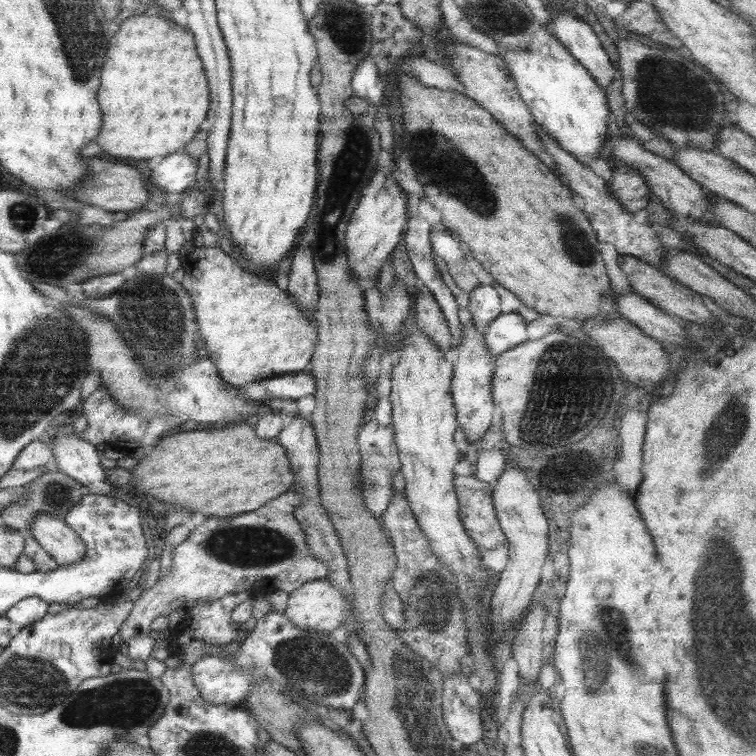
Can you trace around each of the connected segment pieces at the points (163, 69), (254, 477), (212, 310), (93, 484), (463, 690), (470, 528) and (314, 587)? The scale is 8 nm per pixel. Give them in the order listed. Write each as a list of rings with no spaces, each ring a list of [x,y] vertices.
[[[138,14],[128,16],[120,24],[118,32],[114,34],[114,38],[110,38],[109,48],[107,49],[106,64],[104,64],[104,70],[102,70],[101,78],[102,84],[100,84],[100,90],[98,90],[98,104],[102,108],[102,114],[104,114],[104,120],[102,130],[96,138],[96,144],[100,145],[103,156],[117,160],[117,158],[130,158],[130,160],[148,160],[154,156],[168,156],[176,152],[178,149],[182,149],[187,145],[196,135],[198,131],[202,131],[201,126],[205,123],[210,108],[210,88],[208,78],[204,74],[204,64],[198,55],[196,50],[196,43],[194,42],[194,35],[192,31],[177,25],[176,23],[168,20],[160,14],[154,16],[146,16],[146,14]]]
[[[251,422],[230,423],[220,430],[180,432],[166,436],[155,445],[154,452],[140,459],[132,472],[132,484],[144,496],[158,498],[166,504],[178,504],[194,512],[202,512],[206,518],[226,518],[232,514],[244,514],[264,506],[294,485],[294,471],[290,467],[286,449],[276,440],[260,440]]]
[[[196,233],[193,234],[191,240],[194,249],[191,252],[187,252],[188,258],[182,262],[184,268],[186,268],[186,276],[184,275],[181,285],[188,291],[189,296],[192,297],[192,306],[194,311],[196,311],[198,333],[200,333],[199,345],[208,351],[208,356],[210,356],[209,359],[216,365],[222,381],[235,388],[248,383],[256,383],[258,380],[281,376],[281,374],[295,374],[303,371],[314,354],[314,346],[317,340],[316,325],[313,316],[304,316],[304,313],[302,313],[296,301],[290,297],[288,290],[282,290],[282,288],[274,284],[274,281],[268,279],[268,277],[254,274],[254,272],[248,272],[244,266],[240,266],[240,262],[238,262],[236,258],[232,258],[231,253],[222,251],[219,242],[216,243],[216,248],[204,246],[204,244],[198,244],[198,246],[196,246],[196,244],[194,244],[194,242],[196,242]]]
[[[56,432],[56,436],[51,440],[55,459],[53,467],[88,488],[90,493],[112,496],[114,485],[106,477],[106,468],[100,463],[101,453],[95,446],[84,442],[74,432],[66,436]]]
[[[451,674],[443,682],[442,714],[451,737],[466,748],[484,739],[481,696],[464,674]]]
[[[455,475],[454,487],[459,500],[461,521],[480,552],[507,543],[493,506],[493,489],[473,475]]]
[[[326,579],[306,582],[289,593],[289,597],[286,609],[282,610],[282,612],[300,629],[331,633],[339,626],[342,626],[351,610],[351,604],[344,597],[344,593]]]

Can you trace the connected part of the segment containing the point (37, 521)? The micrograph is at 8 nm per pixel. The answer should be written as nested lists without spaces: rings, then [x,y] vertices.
[[[51,514],[36,515],[28,534],[40,544],[58,567],[71,566],[84,557],[85,545],[76,532],[63,519]]]

